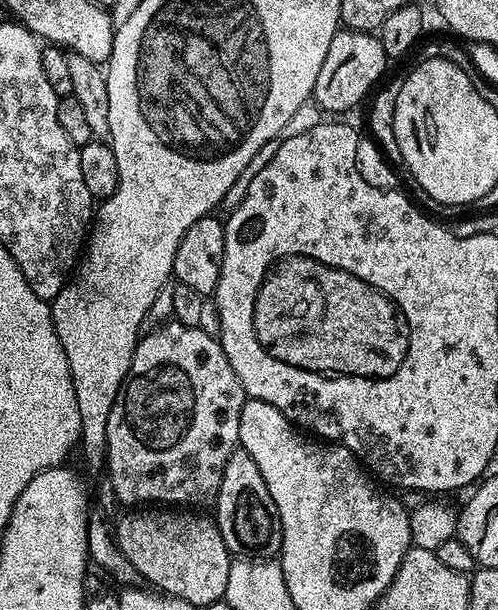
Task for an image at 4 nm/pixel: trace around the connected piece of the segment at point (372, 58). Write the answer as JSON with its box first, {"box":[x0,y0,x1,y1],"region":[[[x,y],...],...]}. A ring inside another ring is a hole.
{"box":[313,29,388,115],"region":[[[339,29],[338,33],[332,36],[332,44],[328,44],[328,56],[324,56],[320,76],[316,76],[313,101],[317,102],[320,109],[327,115],[345,115],[342,114],[345,110],[350,110],[353,106],[360,105],[362,101],[363,103],[367,101],[371,91],[383,81],[381,78],[386,65],[388,65],[388,59],[382,47],[381,37],[365,30]]]}

